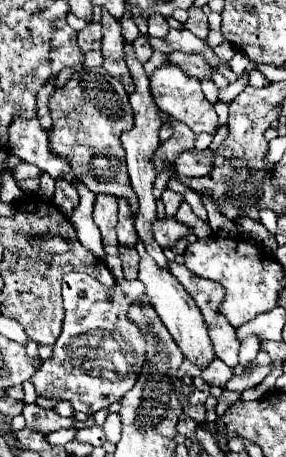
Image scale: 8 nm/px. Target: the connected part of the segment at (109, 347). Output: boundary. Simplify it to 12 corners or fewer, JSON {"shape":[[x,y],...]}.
{"shape":[[139,279],[61,281],[63,331],[37,395],[93,415],[141,373]]}

